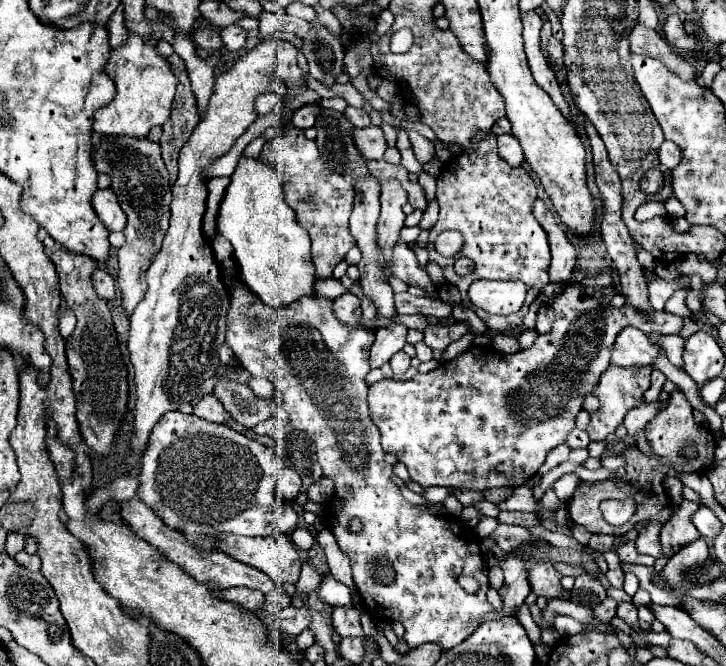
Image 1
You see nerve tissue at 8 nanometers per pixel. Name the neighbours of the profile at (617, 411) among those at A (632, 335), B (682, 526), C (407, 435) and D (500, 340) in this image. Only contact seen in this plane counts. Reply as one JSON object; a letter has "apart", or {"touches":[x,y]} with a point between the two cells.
{"A":{"touches":[630,365]},"B":"apart","C":{"touches":[599,377]},"D":"apart"}

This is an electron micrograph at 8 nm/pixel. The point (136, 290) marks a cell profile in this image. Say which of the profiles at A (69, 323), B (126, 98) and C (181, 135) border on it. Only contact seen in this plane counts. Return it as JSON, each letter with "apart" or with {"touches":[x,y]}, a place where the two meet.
{"A":"apart","B":{"touches":[118,137]},"C":{"touches":[164,163]}}

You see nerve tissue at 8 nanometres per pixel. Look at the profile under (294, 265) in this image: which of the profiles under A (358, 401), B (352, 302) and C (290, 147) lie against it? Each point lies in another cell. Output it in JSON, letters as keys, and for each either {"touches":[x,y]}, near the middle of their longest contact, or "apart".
{"A":{"touches":[268,305]},"B":"apart","C":{"touches":[305,231]}}

